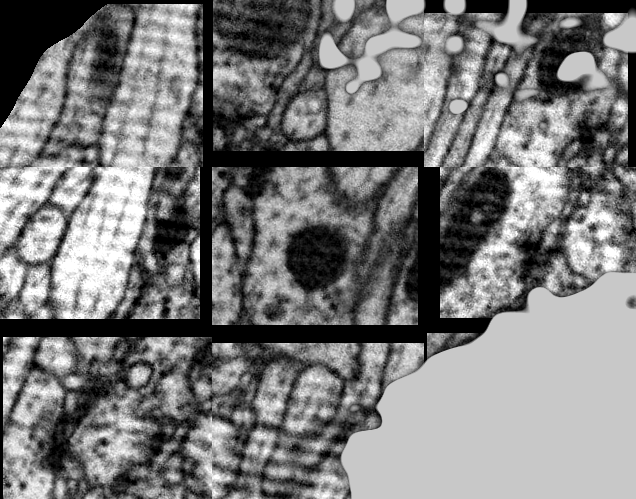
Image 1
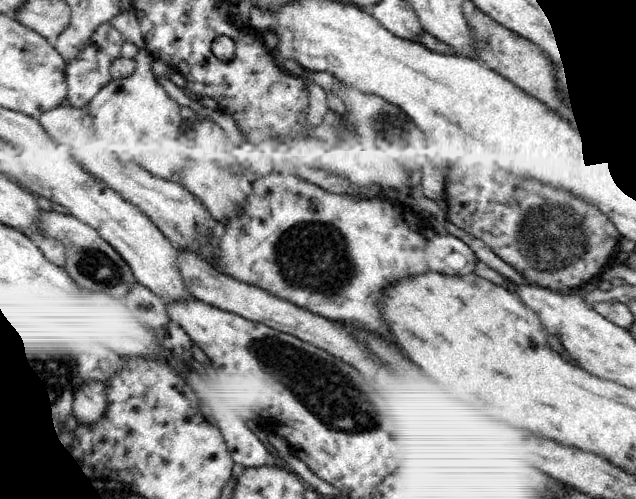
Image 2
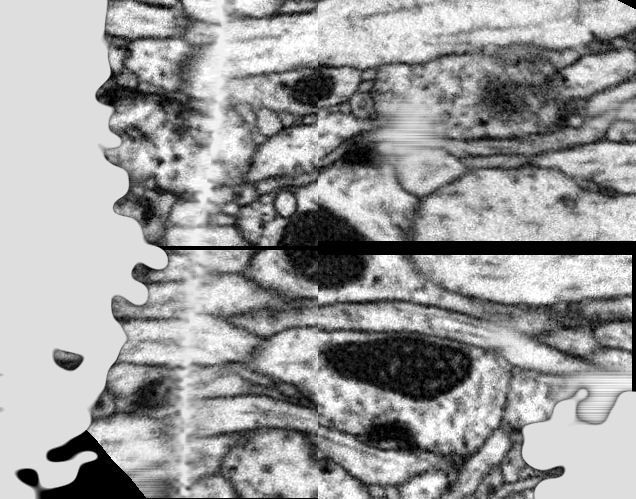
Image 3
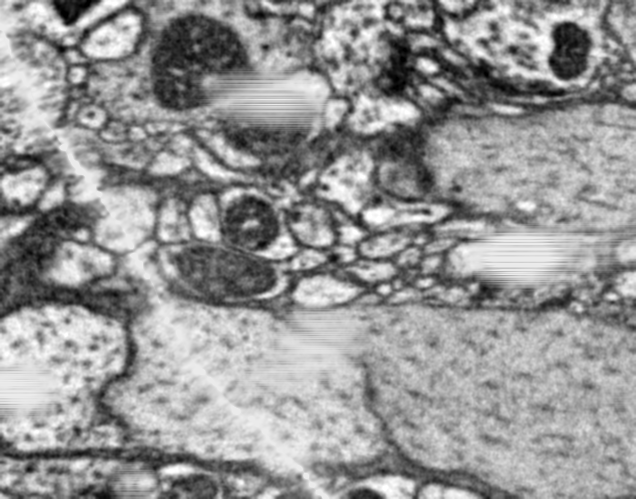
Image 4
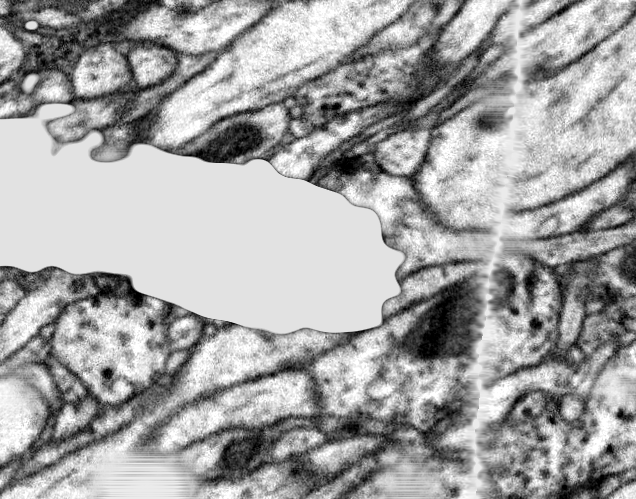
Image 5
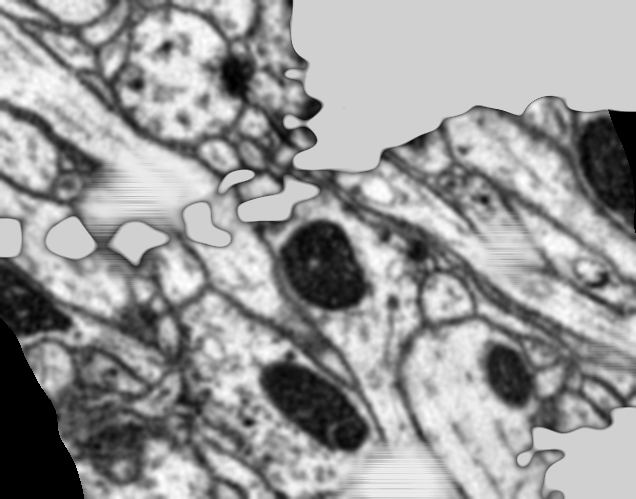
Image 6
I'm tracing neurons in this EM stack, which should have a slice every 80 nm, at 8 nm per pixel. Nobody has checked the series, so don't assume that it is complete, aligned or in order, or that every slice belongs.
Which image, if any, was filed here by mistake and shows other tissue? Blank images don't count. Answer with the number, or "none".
4

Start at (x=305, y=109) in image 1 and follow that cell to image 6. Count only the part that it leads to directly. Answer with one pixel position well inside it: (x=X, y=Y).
(x=445, y=300)

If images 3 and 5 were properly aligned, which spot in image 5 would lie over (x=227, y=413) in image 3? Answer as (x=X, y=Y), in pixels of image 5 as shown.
(x=308, y=472)

